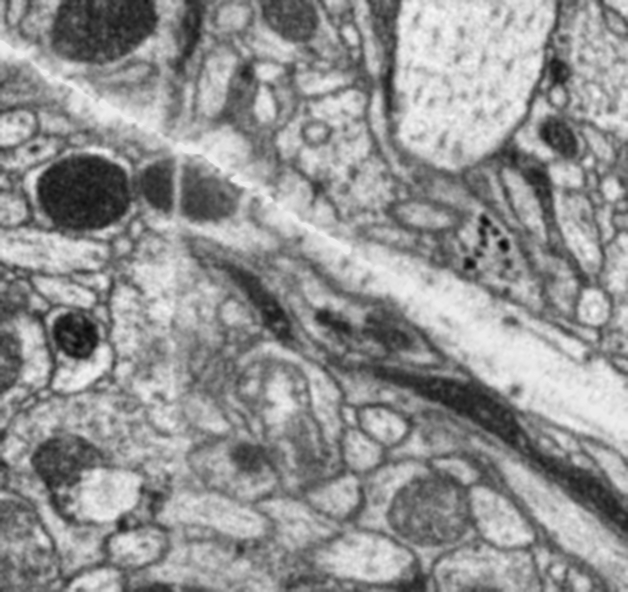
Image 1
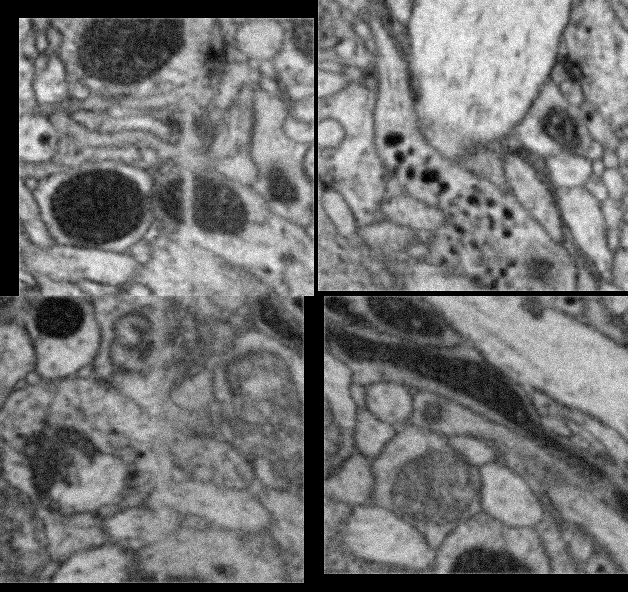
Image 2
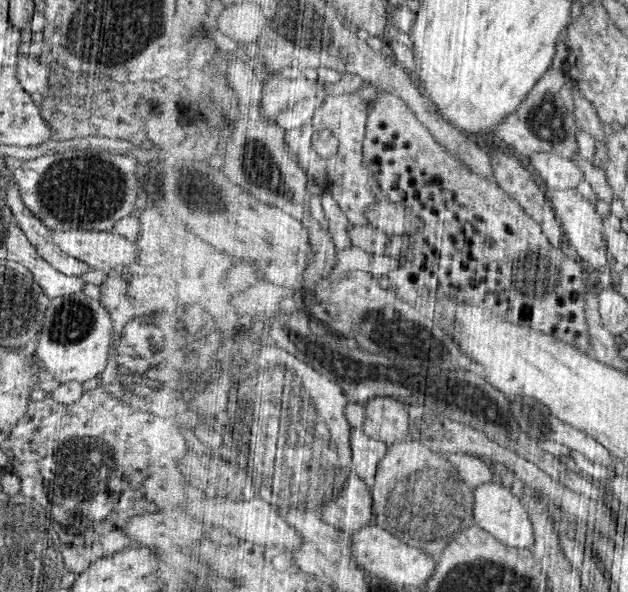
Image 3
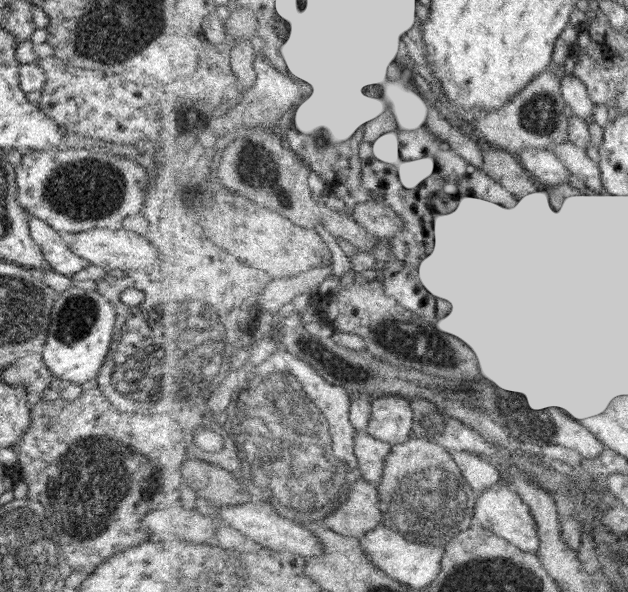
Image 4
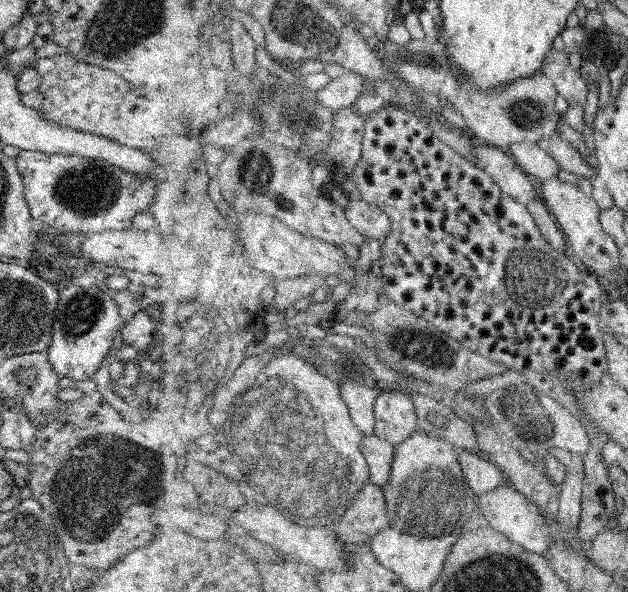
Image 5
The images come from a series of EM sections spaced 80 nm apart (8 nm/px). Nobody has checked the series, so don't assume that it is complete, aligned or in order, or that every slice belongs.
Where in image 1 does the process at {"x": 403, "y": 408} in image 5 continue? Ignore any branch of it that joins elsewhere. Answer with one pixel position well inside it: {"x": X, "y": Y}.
{"x": 389, "y": 427}

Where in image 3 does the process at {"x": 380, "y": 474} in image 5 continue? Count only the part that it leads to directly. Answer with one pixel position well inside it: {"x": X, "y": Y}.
{"x": 369, "y": 453}

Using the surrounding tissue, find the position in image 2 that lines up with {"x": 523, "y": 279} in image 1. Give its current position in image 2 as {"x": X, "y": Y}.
{"x": 534, "y": 277}

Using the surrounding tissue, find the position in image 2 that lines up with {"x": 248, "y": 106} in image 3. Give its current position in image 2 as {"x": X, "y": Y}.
{"x": 266, "y": 123}

